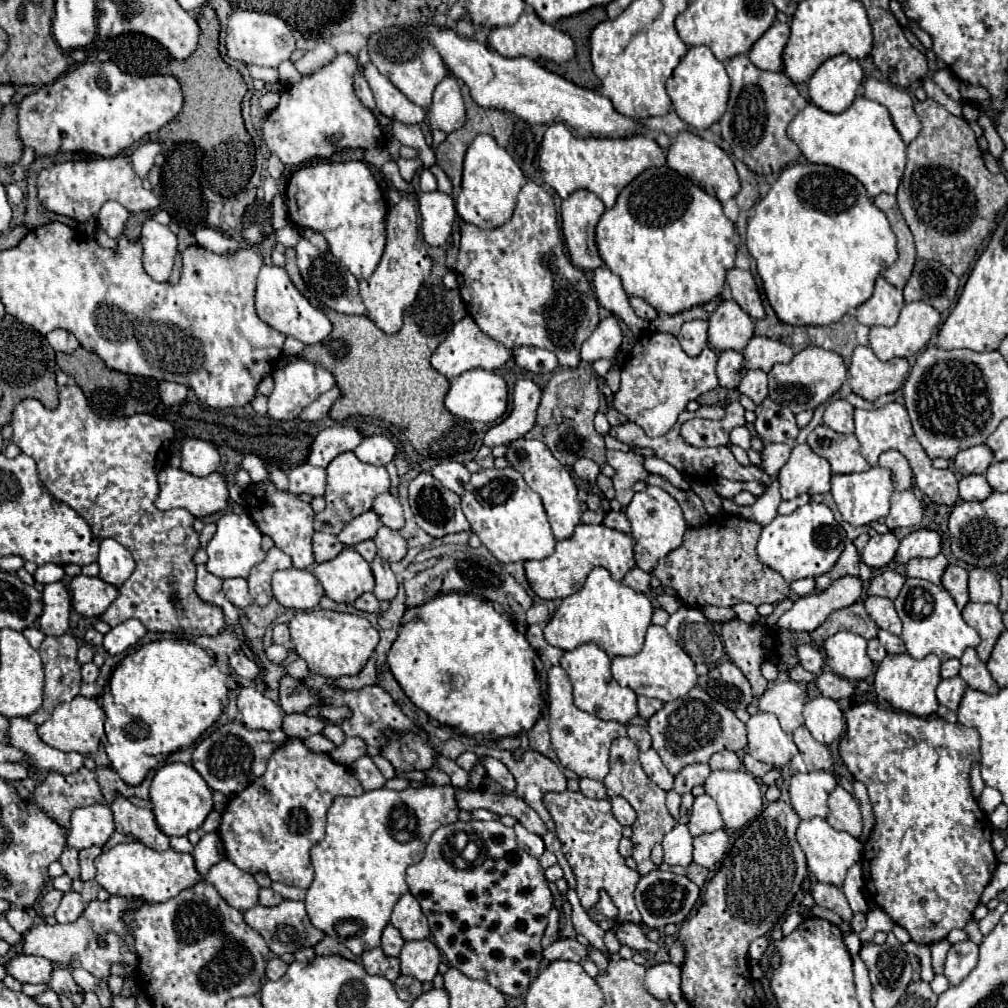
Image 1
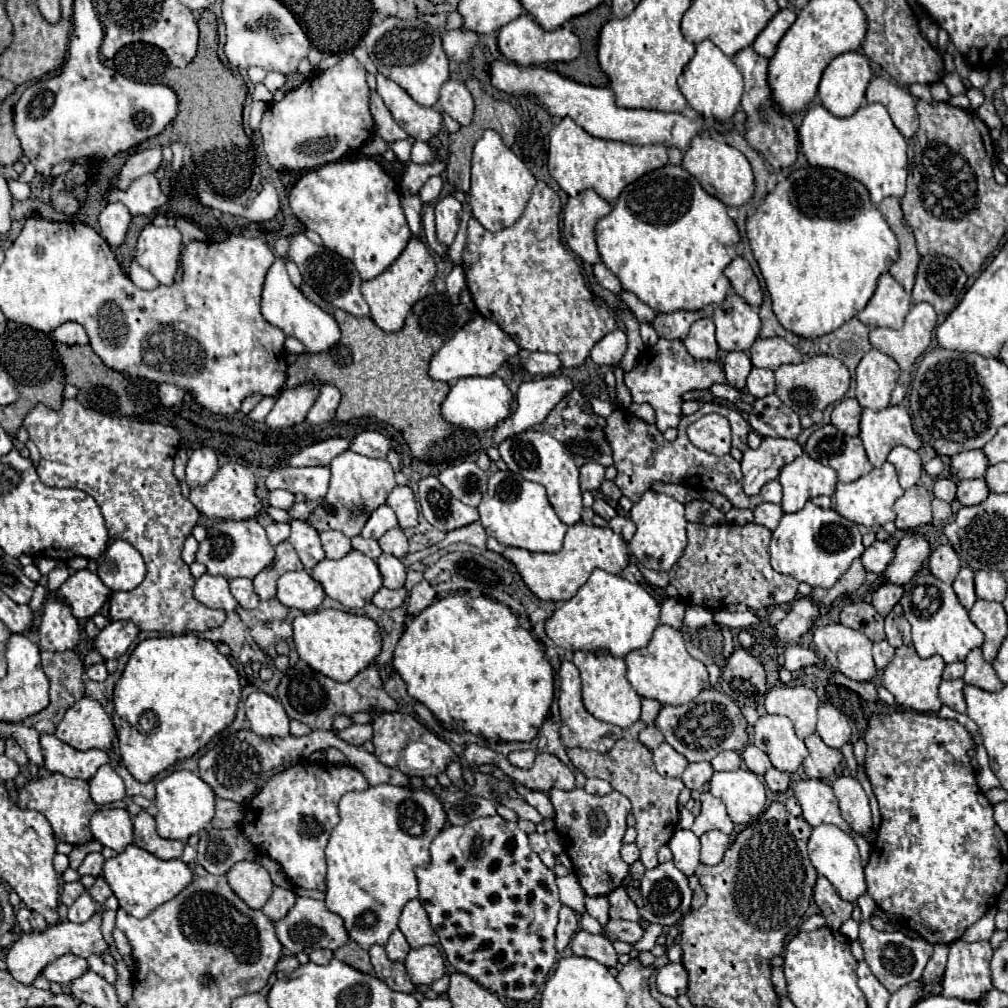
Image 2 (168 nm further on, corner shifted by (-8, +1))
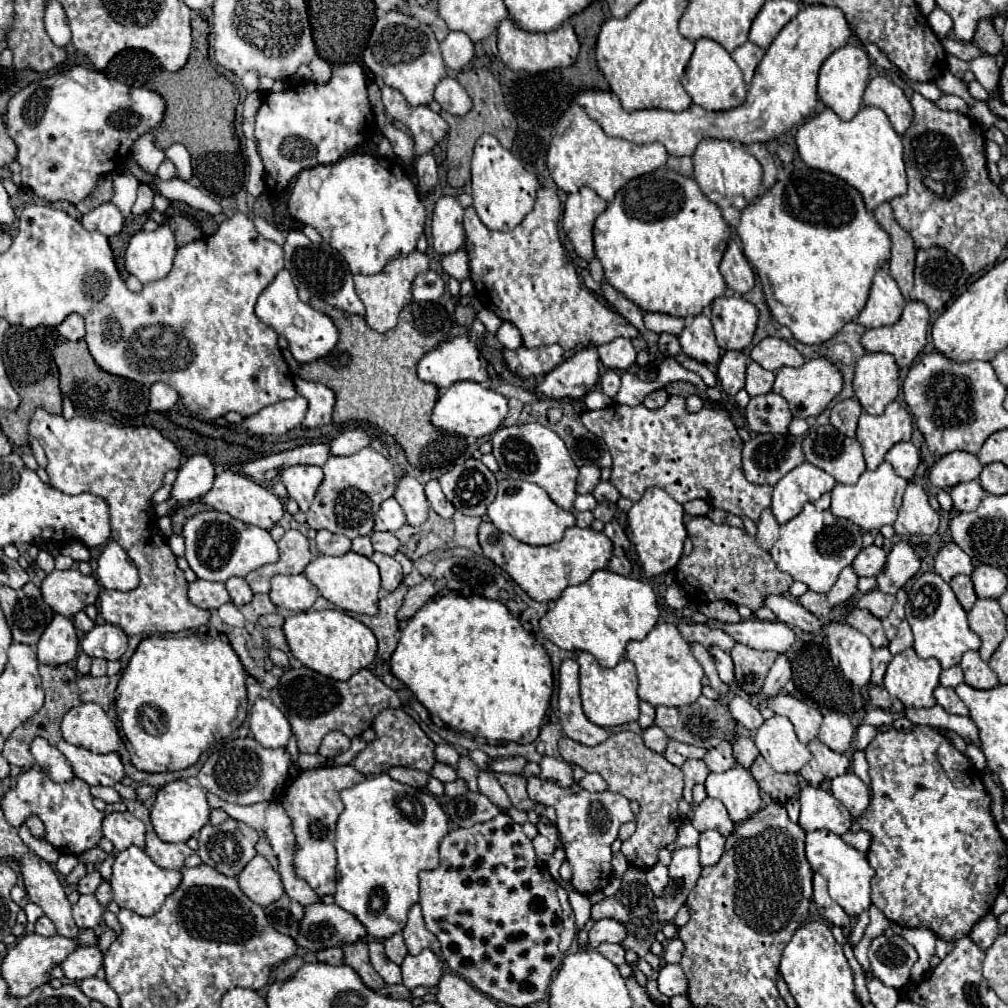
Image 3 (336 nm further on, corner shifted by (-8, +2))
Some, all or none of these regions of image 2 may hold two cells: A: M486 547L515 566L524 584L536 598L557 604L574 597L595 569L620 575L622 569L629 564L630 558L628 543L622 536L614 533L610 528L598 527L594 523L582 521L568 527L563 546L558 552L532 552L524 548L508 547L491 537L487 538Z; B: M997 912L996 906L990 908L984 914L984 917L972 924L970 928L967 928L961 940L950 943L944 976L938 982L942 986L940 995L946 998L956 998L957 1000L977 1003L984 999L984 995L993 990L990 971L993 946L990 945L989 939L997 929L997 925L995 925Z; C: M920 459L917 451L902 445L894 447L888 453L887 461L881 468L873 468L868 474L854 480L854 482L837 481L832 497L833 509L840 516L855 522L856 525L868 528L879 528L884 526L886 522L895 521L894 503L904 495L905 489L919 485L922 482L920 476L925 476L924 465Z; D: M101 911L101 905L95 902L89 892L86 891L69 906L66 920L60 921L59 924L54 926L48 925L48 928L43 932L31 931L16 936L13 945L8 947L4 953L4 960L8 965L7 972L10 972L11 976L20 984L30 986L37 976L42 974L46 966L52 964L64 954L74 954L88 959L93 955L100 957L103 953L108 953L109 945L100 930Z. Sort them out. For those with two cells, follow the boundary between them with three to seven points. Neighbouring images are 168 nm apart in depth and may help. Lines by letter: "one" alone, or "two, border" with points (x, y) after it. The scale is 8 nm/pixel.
A: one
B: two, border (961, 939), (965, 941), (988, 940)
C: two, border (887, 461), (893, 465), (898, 482), (904, 489)
D: two, border (100, 911), (98, 910), (81, 923), (67, 920)

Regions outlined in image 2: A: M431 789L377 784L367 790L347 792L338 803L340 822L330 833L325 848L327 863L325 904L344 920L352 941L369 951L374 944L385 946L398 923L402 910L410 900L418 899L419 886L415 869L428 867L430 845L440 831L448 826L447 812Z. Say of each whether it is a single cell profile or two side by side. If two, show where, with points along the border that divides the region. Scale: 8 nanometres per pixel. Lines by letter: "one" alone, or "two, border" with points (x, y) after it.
A: one

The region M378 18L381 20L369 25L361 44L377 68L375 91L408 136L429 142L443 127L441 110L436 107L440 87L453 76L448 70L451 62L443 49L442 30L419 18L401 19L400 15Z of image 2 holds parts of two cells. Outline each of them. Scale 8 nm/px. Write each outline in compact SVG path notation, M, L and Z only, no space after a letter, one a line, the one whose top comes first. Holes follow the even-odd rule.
M400 15L378 18L381 20L369 25L361 44L376 65L377 73L396 82L416 103L436 107L440 87L453 76L448 70L451 62L443 49L442 30L419 18L401 19Z
M380 73L375 76L377 80L375 91L408 136L412 136L416 141L429 142L439 134L443 127L440 108L418 104L396 82Z

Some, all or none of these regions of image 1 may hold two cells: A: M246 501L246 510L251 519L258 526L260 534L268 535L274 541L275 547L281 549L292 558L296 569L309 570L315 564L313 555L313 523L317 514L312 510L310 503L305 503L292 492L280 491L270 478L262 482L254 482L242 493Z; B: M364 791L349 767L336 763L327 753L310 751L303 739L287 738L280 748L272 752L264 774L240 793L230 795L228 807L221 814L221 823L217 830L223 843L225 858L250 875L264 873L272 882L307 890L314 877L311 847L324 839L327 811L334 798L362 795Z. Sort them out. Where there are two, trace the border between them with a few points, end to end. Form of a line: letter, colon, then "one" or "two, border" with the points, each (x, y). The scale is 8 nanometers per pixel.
A: one
B: one

